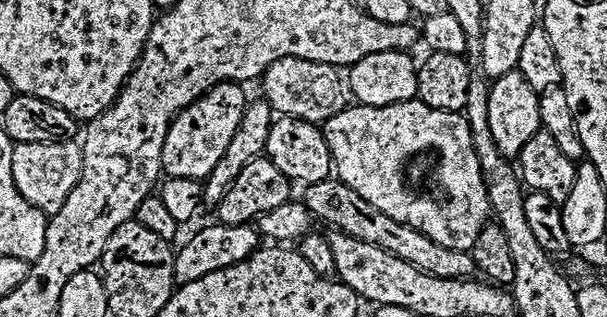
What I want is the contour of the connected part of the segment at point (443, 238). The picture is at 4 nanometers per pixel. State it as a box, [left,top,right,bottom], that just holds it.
[322,99,490,251]

